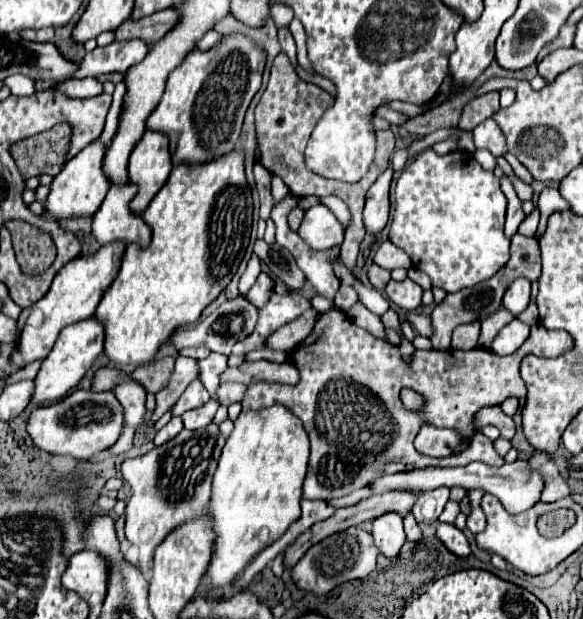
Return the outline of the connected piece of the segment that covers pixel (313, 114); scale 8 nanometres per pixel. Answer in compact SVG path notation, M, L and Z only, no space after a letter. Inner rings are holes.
M281 52L273 66L271 66L271 76L269 84L255 108L255 124L257 124L257 136L259 136L259 164L263 164L271 174L281 176L281 180L289 186L289 190L297 196L339 196L349 212L351 212L351 222L349 222L349 236L345 236L341 244L341 262L347 266L347 270L353 272L361 242L365 238L365 228L361 222L361 212L365 206L365 194L369 186L379 178L389 168L389 160L395 148L395 136L391 130L377 130L377 152L373 158L373 164L369 166L369 172L365 178L361 178L357 184L341 184L341 180L329 180L323 176L317 176L305 168L305 146L307 140L317 124L317 120L323 116L327 108L333 106L333 96L319 88L317 84L305 82L299 78L295 68L291 66L289 58L285 52Z

